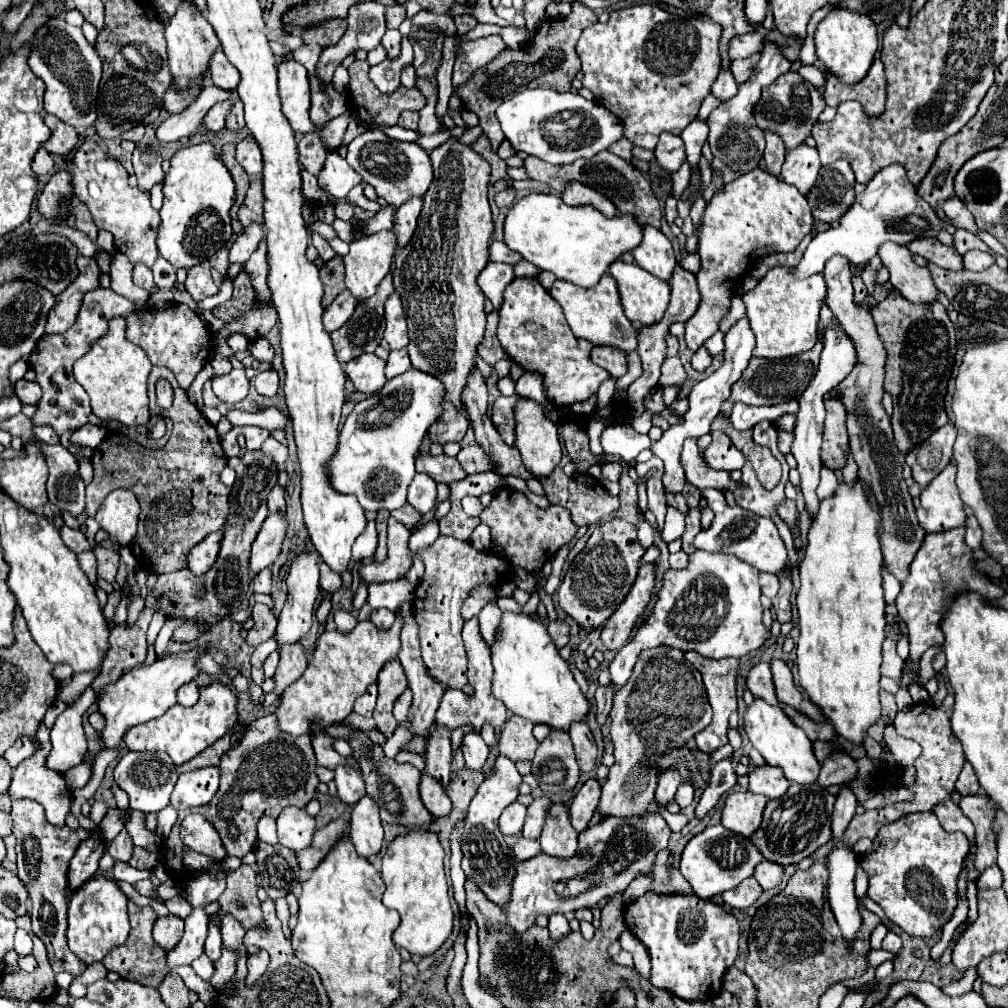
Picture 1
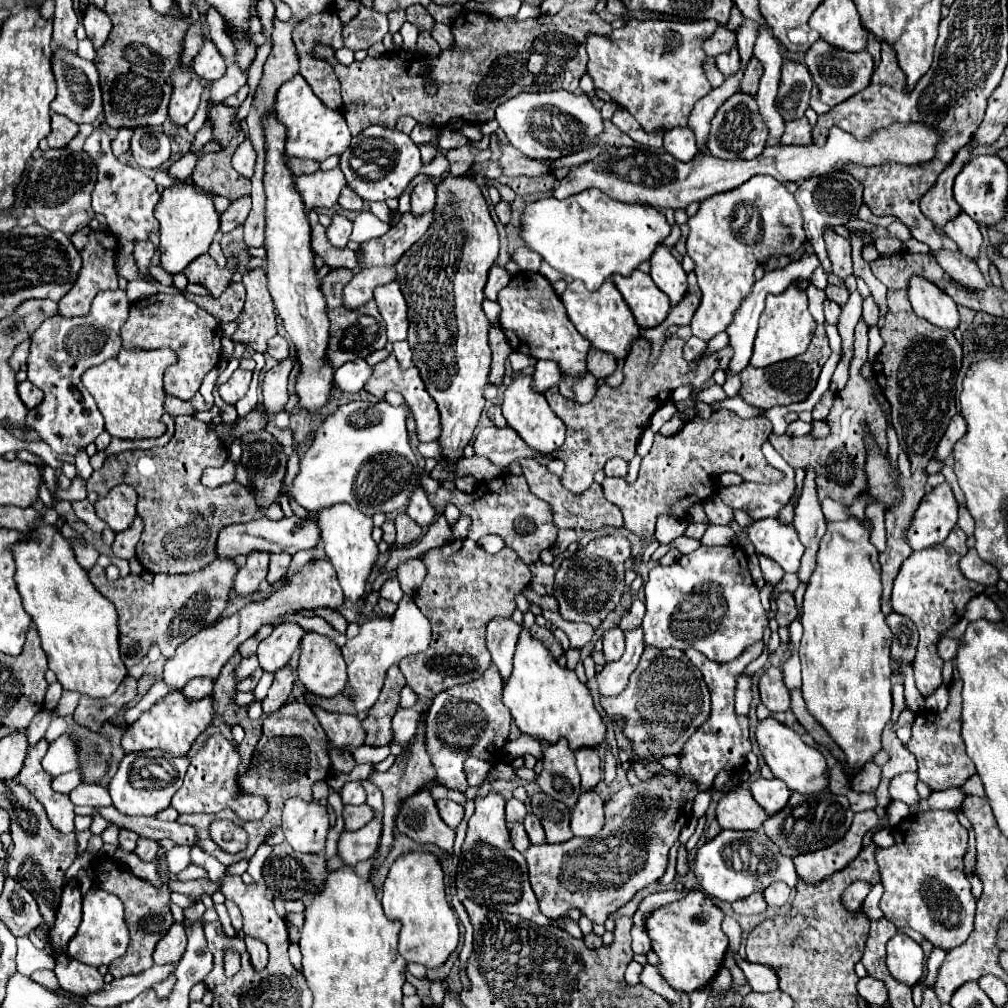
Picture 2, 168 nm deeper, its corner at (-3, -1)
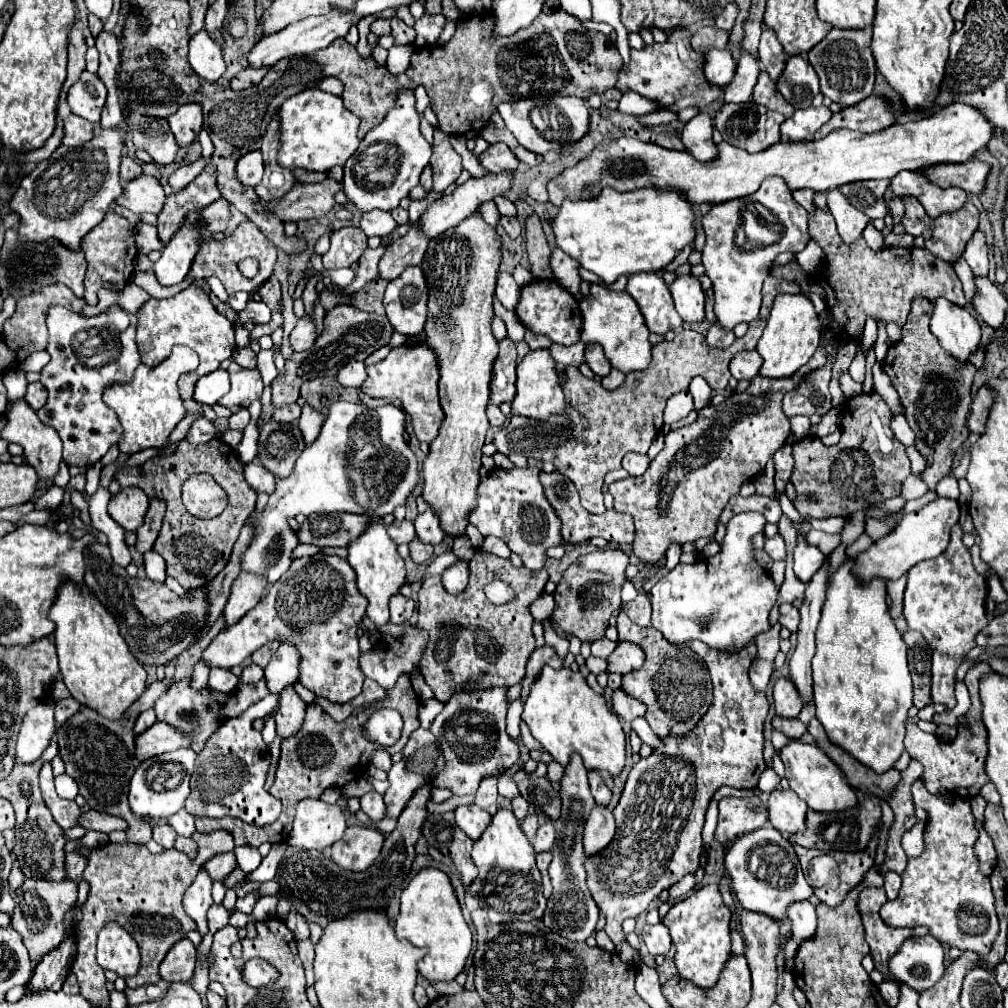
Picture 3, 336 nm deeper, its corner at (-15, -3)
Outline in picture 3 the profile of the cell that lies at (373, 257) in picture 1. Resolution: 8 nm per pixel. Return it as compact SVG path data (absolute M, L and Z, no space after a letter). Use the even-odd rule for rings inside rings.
M489 173L489 175L485 175L485 177L469 179L469 181L461 183L461 185L459 185L451 195L445 195L445 197L433 201L433 203L425 209L425 213L423 213L421 219L419 219L419 223L421 223L421 233L423 233L427 239L439 237L439 235L445 233L447 229L459 225L465 217L473 215L473 213L479 209L481 203L491 201L491 199L497 197L497 195L503 195L503 193L511 187L511 179L513 179L511 173L499 173L499 175Z

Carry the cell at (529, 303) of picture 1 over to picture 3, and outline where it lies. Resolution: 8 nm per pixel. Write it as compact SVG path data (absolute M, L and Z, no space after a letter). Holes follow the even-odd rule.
M535 279L521 287L521 299L515 307L515 315L523 323L523 327L531 329L537 335L545 335L553 343L569 347L581 339L579 301L575 301L575 297L555 279Z

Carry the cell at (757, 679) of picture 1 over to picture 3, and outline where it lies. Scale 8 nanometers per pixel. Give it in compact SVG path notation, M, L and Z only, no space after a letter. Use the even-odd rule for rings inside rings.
M779 677L775 681L773 699L775 699L775 711L781 717L797 717L803 707L803 701L789 677Z

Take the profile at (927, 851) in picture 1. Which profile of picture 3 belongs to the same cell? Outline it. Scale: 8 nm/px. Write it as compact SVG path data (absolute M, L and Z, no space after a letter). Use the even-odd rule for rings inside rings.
M917 779L911 785L911 795L915 805L925 809L929 819L925 825L925 851L917 857L911 859L905 873L901 875L901 889L895 901L887 901L881 907L881 919L891 925L891 927L927 927L929 933L945 945L953 945L961 951L975 951L975 953L989 953L991 941L995 939L995 933L999 933L999 923L997 923L997 913L993 905L993 893L991 893L991 883L989 877L981 875L977 867L977 859L973 855L973 845L979 837L975 825L973 825L973 815L971 815L971 805L969 799L957 797L955 803L945 803L941 795L933 795L925 789L925 781Z

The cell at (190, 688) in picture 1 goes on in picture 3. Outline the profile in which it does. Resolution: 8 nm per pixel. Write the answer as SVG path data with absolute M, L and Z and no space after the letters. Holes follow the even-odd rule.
M211 669L209 673L209 689L221 691L221 693L231 693L237 685L237 677L231 671L225 669Z

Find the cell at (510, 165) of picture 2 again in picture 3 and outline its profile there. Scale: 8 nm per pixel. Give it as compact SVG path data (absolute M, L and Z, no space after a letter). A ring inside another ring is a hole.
M507 143L489 145L489 149L479 155L479 161L481 161L481 167L485 167L491 173L505 173L505 171L515 173L519 167L519 159L507 147Z

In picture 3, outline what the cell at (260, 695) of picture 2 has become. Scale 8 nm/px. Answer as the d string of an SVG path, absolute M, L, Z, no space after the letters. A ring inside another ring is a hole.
M269 693L245 713L231 717L221 723L221 727L207 739L203 751L197 755L195 773L191 777L191 795L185 801L185 809L195 817L239 817L251 825L273 823L283 809L281 799L265 791L265 775L269 769L267 745L261 733L253 729L253 721L269 715L279 701L277 693Z

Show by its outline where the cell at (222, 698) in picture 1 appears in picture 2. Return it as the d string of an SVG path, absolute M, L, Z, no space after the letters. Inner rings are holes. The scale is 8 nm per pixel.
M175 691L169 693L161 703L155 703L149 711L145 711L135 723L129 725L129 729L123 733L121 745L125 753L137 753L137 751L147 751L147 749L161 749L171 755L187 755L189 747L197 739L201 731L211 727L213 719L213 699L205 697L195 703L185 703L183 693Z

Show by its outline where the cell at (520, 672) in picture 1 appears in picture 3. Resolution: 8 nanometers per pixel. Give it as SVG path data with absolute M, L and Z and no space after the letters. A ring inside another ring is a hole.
M545 665L531 685L521 719L529 725L531 733L545 747L545 751L549 751L561 765L567 765L571 753L579 753L587 769L597 769L589 771L591 793L597 805L609 805L611 789L605 785L599 771L607 771L611 775L621 773L625 765L625 733L619 717L611 713L603 695L597 695L581 673L565 669L555 671L553 667Z

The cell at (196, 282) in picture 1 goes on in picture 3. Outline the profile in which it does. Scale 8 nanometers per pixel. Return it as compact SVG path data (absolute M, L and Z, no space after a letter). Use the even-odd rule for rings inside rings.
M247 221L247 223L241 223L235 229L235 233L225 237L223 241L207 239L207 245L203 245L203 249L199 251L199 257L195 257L195 265L191 265L189 279L207 279L213 275L213 277L221 279L221 283L229 295L235 295L239 291L253 293L259 289L259 285L263 285L263 281L269 279L273 265L275 265L275 259L277 259L277 253L275 253L275 247L271 245L271 241L267 241L267 237L263 233L259 233L259 229ZM247 257L253 257L259 261L259 273L253 279L247 279L239 271L239 261L247 259Z

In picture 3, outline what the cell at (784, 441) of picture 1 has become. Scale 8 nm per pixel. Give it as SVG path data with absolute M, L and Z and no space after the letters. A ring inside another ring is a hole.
M877 391L871 393L861 393L853 399L847 401L843 415L841 415L841 441L835 447L825 447L821 439L817 437L805 437L793 445L795 453L795 469L793 469L793 485L799 493L797 497L797 511L801 515L809 515L815 519L829 519L829 517L849 517L855 511L865 509L871 503L881 503L885 499L897 497L901 493L901 483L911 475L911 463L905 455L905 447L893 437L889 429L891 421L891 409L889 405L881 399ZM889 437L891 439L891 453L883 455L879 449L879 441ZM809 495L815 495L815 501L809 499Z

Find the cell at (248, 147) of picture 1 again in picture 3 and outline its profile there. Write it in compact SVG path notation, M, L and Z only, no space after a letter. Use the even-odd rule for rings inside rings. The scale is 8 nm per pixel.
M251 151L237 161L237 177L243 185L259 185L263 177L263 157L261 151Z

